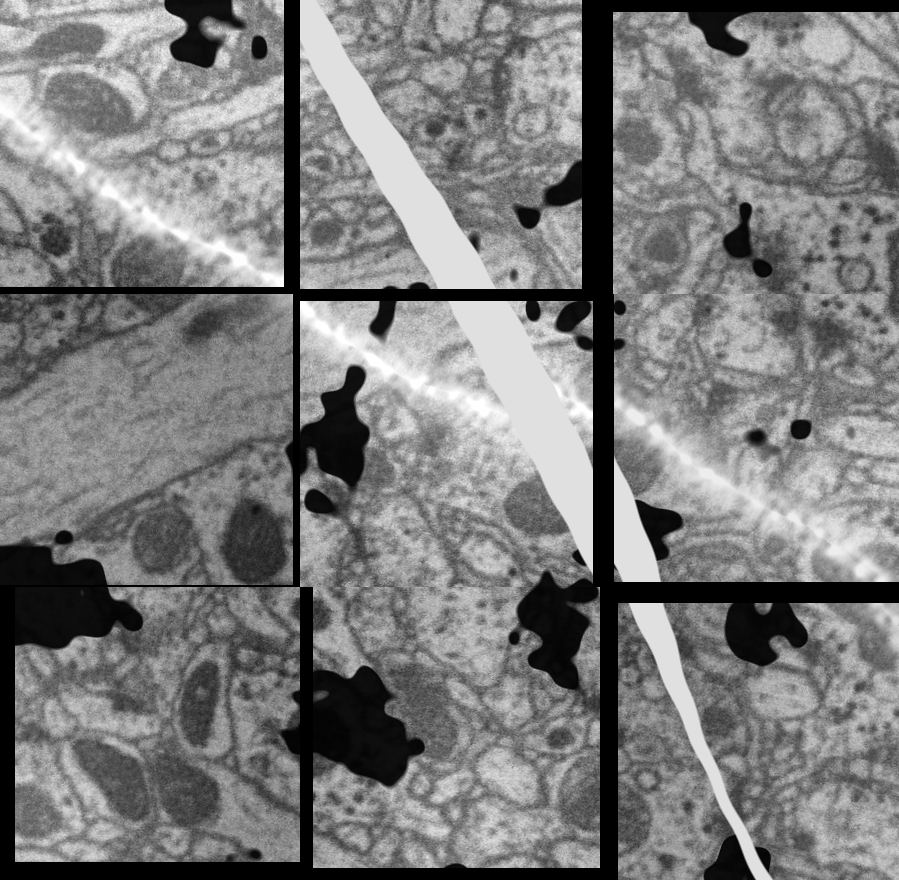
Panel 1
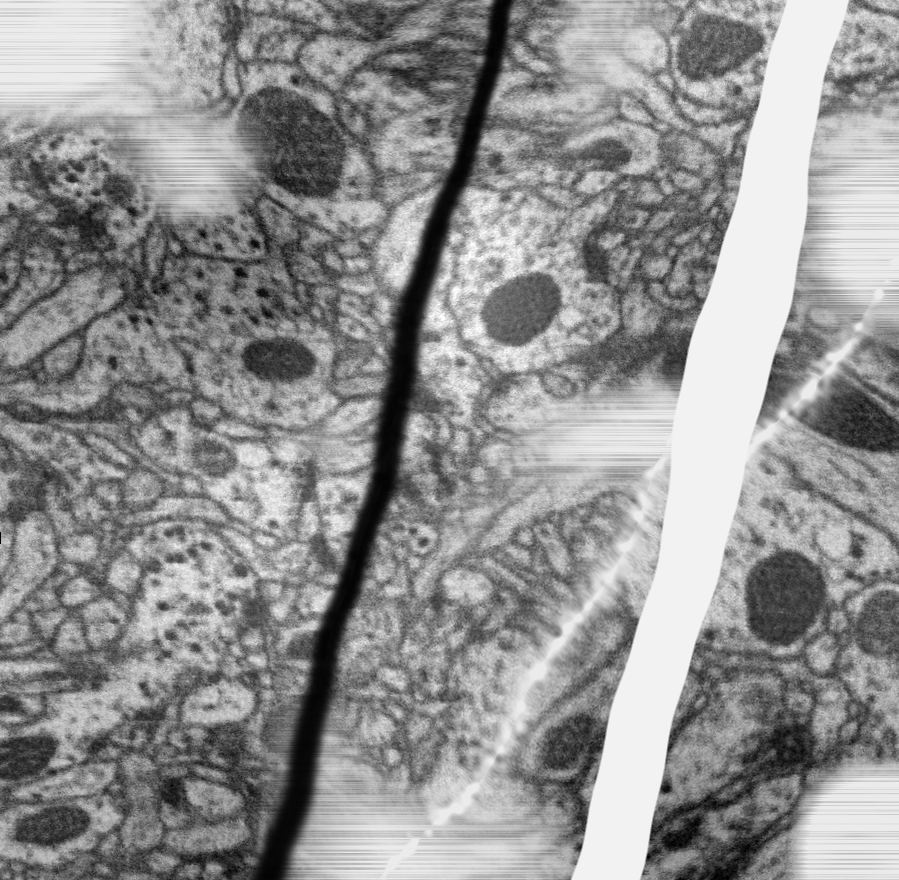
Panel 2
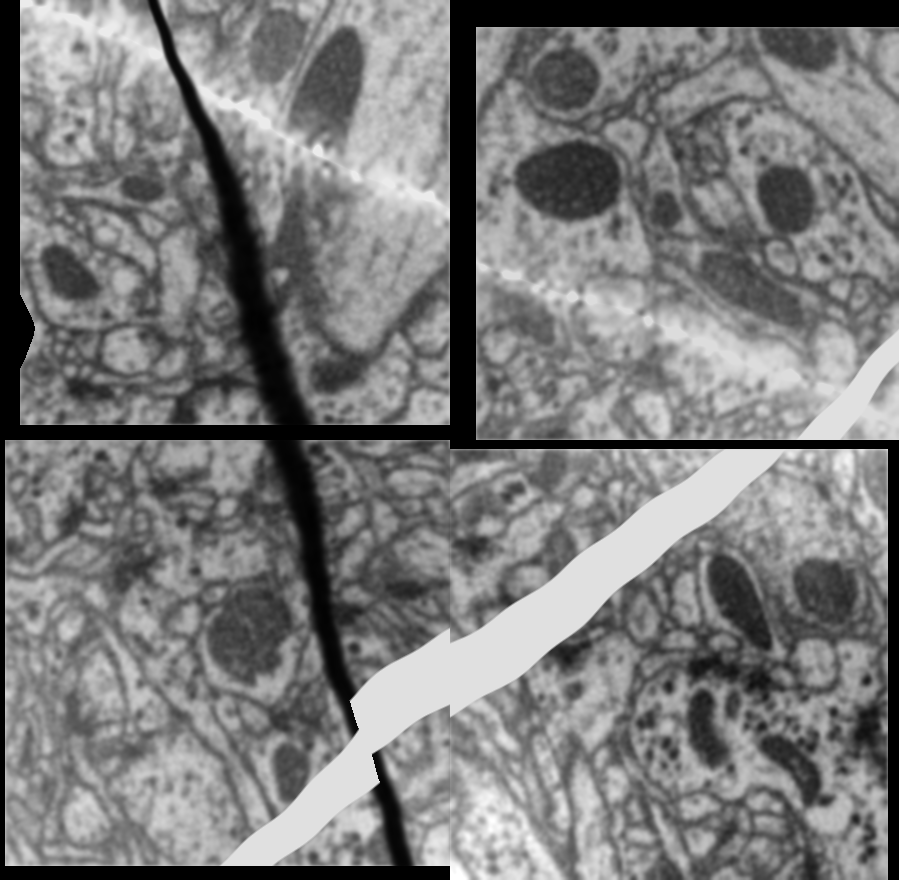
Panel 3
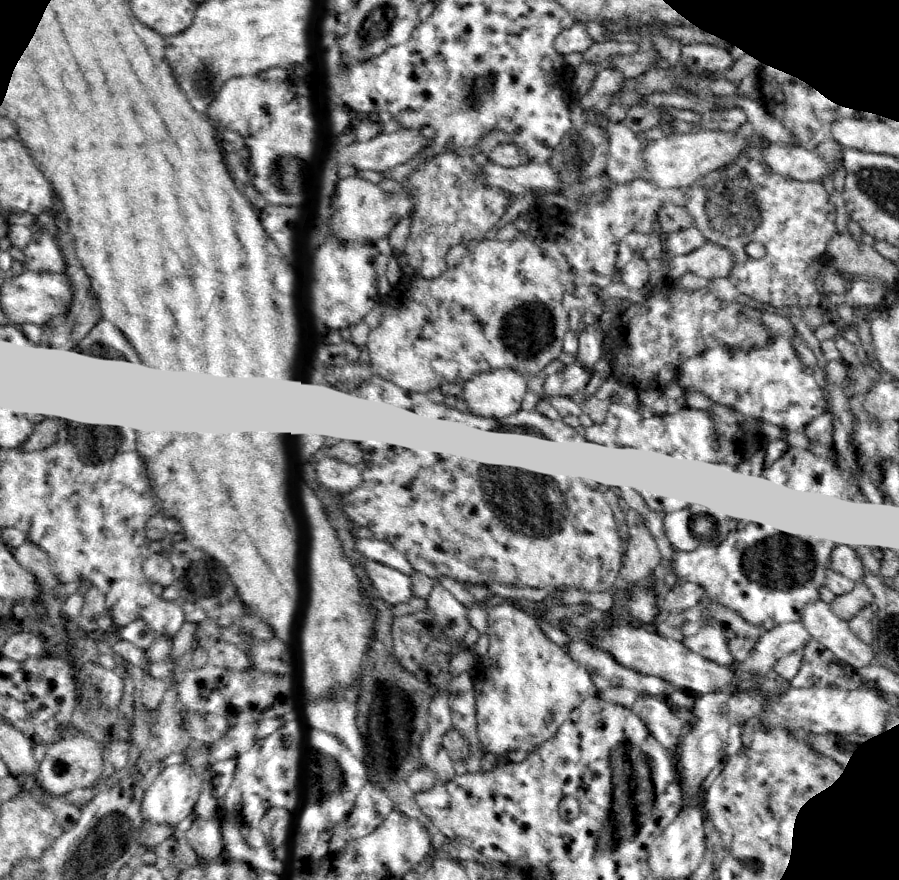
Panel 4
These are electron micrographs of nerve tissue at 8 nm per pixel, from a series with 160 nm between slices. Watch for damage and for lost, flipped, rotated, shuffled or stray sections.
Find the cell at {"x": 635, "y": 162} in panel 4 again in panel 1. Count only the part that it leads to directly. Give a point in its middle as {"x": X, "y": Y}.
{"x": 447, "y": 787}

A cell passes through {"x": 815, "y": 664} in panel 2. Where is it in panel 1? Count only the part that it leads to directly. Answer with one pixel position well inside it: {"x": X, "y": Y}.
{"x": 243, "y": 601}

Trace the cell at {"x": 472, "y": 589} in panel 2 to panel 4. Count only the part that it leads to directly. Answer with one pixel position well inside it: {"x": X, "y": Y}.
{"x": 494, "y": 394}

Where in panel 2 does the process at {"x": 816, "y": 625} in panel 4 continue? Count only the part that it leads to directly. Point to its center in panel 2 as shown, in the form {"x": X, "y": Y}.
{"x": 84, "y": 549}

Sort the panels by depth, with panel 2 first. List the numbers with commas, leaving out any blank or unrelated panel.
2, 3, 1, 4

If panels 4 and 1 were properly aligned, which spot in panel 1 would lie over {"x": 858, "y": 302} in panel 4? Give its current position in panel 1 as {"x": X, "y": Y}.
{"x": 774, "y": 813}

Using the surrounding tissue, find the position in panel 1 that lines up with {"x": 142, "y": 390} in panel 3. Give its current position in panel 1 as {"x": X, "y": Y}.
{"x": 496, "y": 6}

